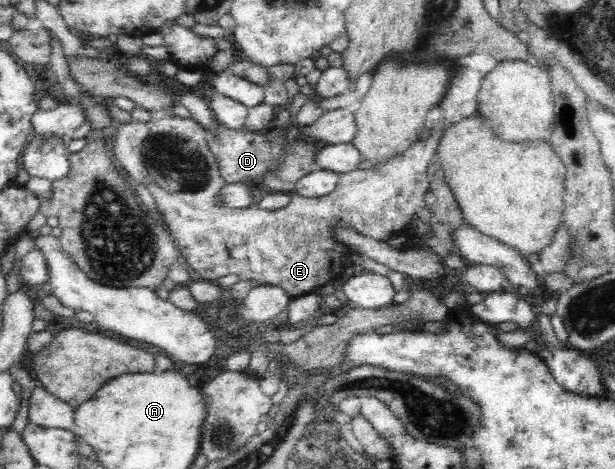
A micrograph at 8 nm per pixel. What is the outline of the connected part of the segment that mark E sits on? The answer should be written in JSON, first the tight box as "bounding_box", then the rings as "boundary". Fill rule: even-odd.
{"bounding_box":[112,66,488,296],"boundary":[[[458,66],[454,70],[454,76],[450,80],[450,88],[446,90],[445,96],[441,99],[442,110],[444,110],[444,116],[442,118],[441,124],[436,126],[434,130],[431,130],[431,134],[426,138],[416,141],[412,146],[409,146],[405,151],[402,151],[400,154],[393,156],[390,160],[376,165],[374,168],[368,169],[356,169],[349,173],[344,173],[344,175],[339,179],[338,184],[336,185],[336,190],[331,194],[326,196],[321,196],[320,198],[304,198],[303,196],[296,195],[293,193],[293,198],[291,202],[287,204],[285,208],[268,211],[258,208],[256,206],[252,207],[249,210],[244,208],[227,208],[221,204],[221,193],[226,185],[226,179],[222,178],[220,175],[220,165],[216,161],[216,155],[208,149],[208,137],[210,132],[204,130],[200,124],[198,124],[194,119],[183,118],[179,116],[166,116],[162,119],[156,121],[148,122],[124,122],[120,123],[118,121],[117,130],[119,133],[115,134],[115,138],[119,142],[112,146],[112,154],[114,156],[114,162],[119,166],[120,170],[128,177],[134,180],[133,184],[143,184],[152,194],[156,205],[158,205],[158,211],[163,215],[163,224],[169,231],[170,237],[176,242],[176,247],[179,249],[180,255],[183,256],[190,267],[199,275],[203,280],[210,282],[217,282],[218,279],[235,274],[240,277],[240,282],[248,282],[252,280],[256,284],[270,284],[282,287],[288,294],[291,296],[299,296],[306,293],[318,292],[321,288],[326,289],[329,287],[330,283],[335,278],[340,278],[340,274],[346,270],[346,268],[355,268],[360,270],[362,266],[362,260],[364,260],[364,255],[356,253],[350,246],[340,243],[340,241],[334,239],[334,228],[354,228],[359,234],[366,236],[367,238],[374,238],[375,240],[388,241],[389,238],[394,238],[395,236],[400,235],[400,231],[404,228],[408,228],[409,224],[412,223],[412,220],[417,218],[417,213],[422,211],[425,208],[424,195],[429,192],[429,184],[431,178],[428,177],[426,173],[426,168],[431,161],[434,161],[436,155],[436,148],[440,144],[440,138],[442,138],[442,132],[446,128],[450,128],[452,124],[464,120],[464,118],[470,118],[477,114],[477,96],[481,87],[481,80],[488,74],[488,72],[482,72],[478,70],[472,70],[470,67],[460,67]]]}

